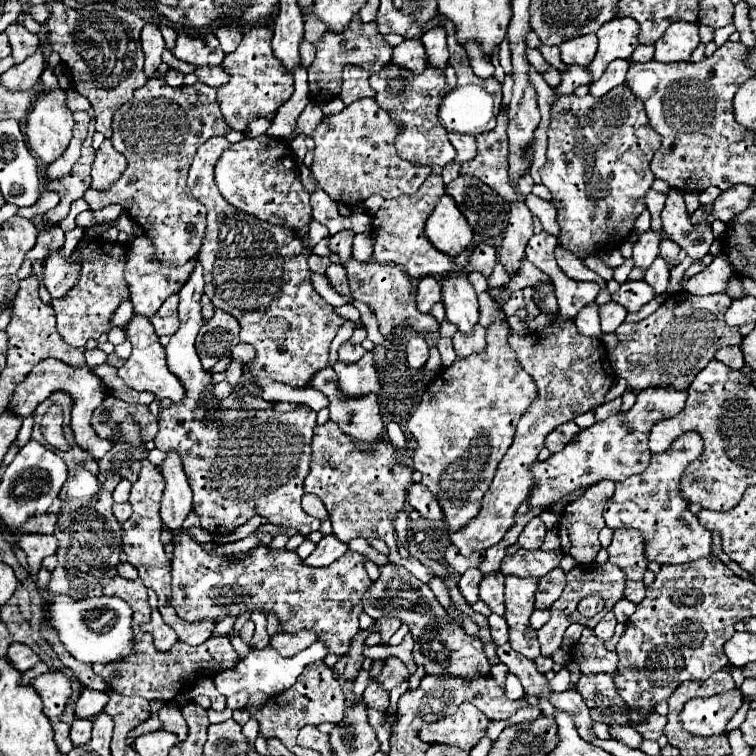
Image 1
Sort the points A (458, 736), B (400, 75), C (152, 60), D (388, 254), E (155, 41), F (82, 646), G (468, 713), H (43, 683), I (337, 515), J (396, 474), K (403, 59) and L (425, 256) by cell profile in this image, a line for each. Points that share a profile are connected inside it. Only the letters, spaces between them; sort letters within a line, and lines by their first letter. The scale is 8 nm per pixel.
A G
B
C E
D L
F
H
I J
K

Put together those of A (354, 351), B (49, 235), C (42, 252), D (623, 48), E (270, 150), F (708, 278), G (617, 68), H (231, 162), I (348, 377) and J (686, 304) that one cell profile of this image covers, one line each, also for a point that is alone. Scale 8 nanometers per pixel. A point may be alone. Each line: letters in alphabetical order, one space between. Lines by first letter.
A
B C
D
E H
F
G
I
J

